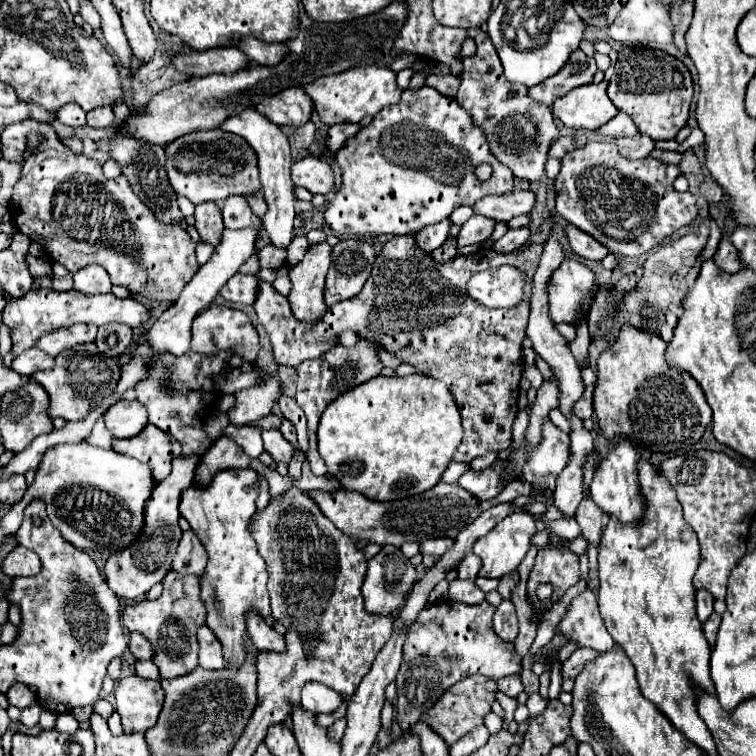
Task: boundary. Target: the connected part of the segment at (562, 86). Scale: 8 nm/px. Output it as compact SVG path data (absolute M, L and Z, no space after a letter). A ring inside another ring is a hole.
M577 49L559 73L555 73L549 79L533 85L529 89L529 97L551 107L555 97L563 97L565 93L569 93L575 87L593 83L595 71L597 71L595 59L587 57L581 49Z

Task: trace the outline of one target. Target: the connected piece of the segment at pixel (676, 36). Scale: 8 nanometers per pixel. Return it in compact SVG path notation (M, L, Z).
M677 1L675 7L671 7L671 23L673 23L673 43L675 47L687 55L685 45L685 33L689 29L689 23L693 19L693 1Z

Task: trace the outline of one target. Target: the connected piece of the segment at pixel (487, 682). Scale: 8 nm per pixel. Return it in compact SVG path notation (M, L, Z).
M471 675L459 683L455 683L447 693L439 697L435 703L435 709L429 709L427 713L421 715L421 719L435 729L447 745L453 745L457 739L461 739L469 729L477 727L483 723L483 715L491 709L491 703L495 701L494 693L501 691L512 698L524 691L524 687L519 675L510 675L501 679L485 679L483 675Z

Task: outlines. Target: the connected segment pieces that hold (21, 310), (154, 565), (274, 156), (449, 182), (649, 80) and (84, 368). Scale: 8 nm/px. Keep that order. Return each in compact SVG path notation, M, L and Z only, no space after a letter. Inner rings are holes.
M39 279L35 281L39 285L37 291L29 291L21 299L9 299L5 309L3 309L3 323L11 329L13 337L13 353L19 355L25 349L31 349L35 341L49 331L61 329L67 325L67 315L73 315L73 325L75 323L91 323L91 325L109 325L109 323L125 323L131 329L141 329L149 323L151 311L137 299L119 299L111 293L107 295L83 295L79 291L65 291L57 293L49 285L49 279Z
M179 455L173 461L171 473L155 485L155 495L151 497L151 505L147 505L147 529L143 529L143 537L131 545L131 549L123 549L123 553L115 553L109 557L105 565L105 579L111 591L123 599L139 599L143 597L155 583L163 581L167 571L171 569L171 561L181 539L179 521L179 501L181 493L191 485L195 467L199 463L199 455Z
M245 109L241 115L231 117L231 121L225 121L223 125L225 131L231 131L239 137L243 137L245 141L249 141L249 145L255 149L257 159L259 159L259 171L261 171L261 189L267 201L269 211L263 217L263 227L265 233L269 235L269 243L277 249L285 249L293 235L293 223L295 223L295 207L293 207L293 181L291 181L291 151L289 151L289 141L287 137L281 133L281 129L267 121L267 117L263 117L261 113L257 113L255 109Z
M423 85L417 91L407 89L399 105L383 109L369 125L361 125L361 129L335 153L335 161L341 169L343 183L341 191L337 191L327 205L325 221L337 235L409 235L421 231L425 225L443 221L455 207L475 205L487 195L505 195L513 191L515 183L511 169L495 161L487 149L483 131L471 125L467 111L461 109L453 97L445 97L429 85ZM481 163L493 167L487 181L481 181L475 175L475 169Z
M625 47L619 51L615 75L609 81L609 99L635 121L639 133L651 139L675 139L687 123L691 97L691 73L679 59L649 47Z
M83 343L67 349L67 355L61 353L55 357L55 367L47 371L33 373L33 379L43 385L49 395L49 417L63 417L67 421L83 419L91 405L103 401L109 391L119 381L119 363L113 357L99 353L95 343Z

